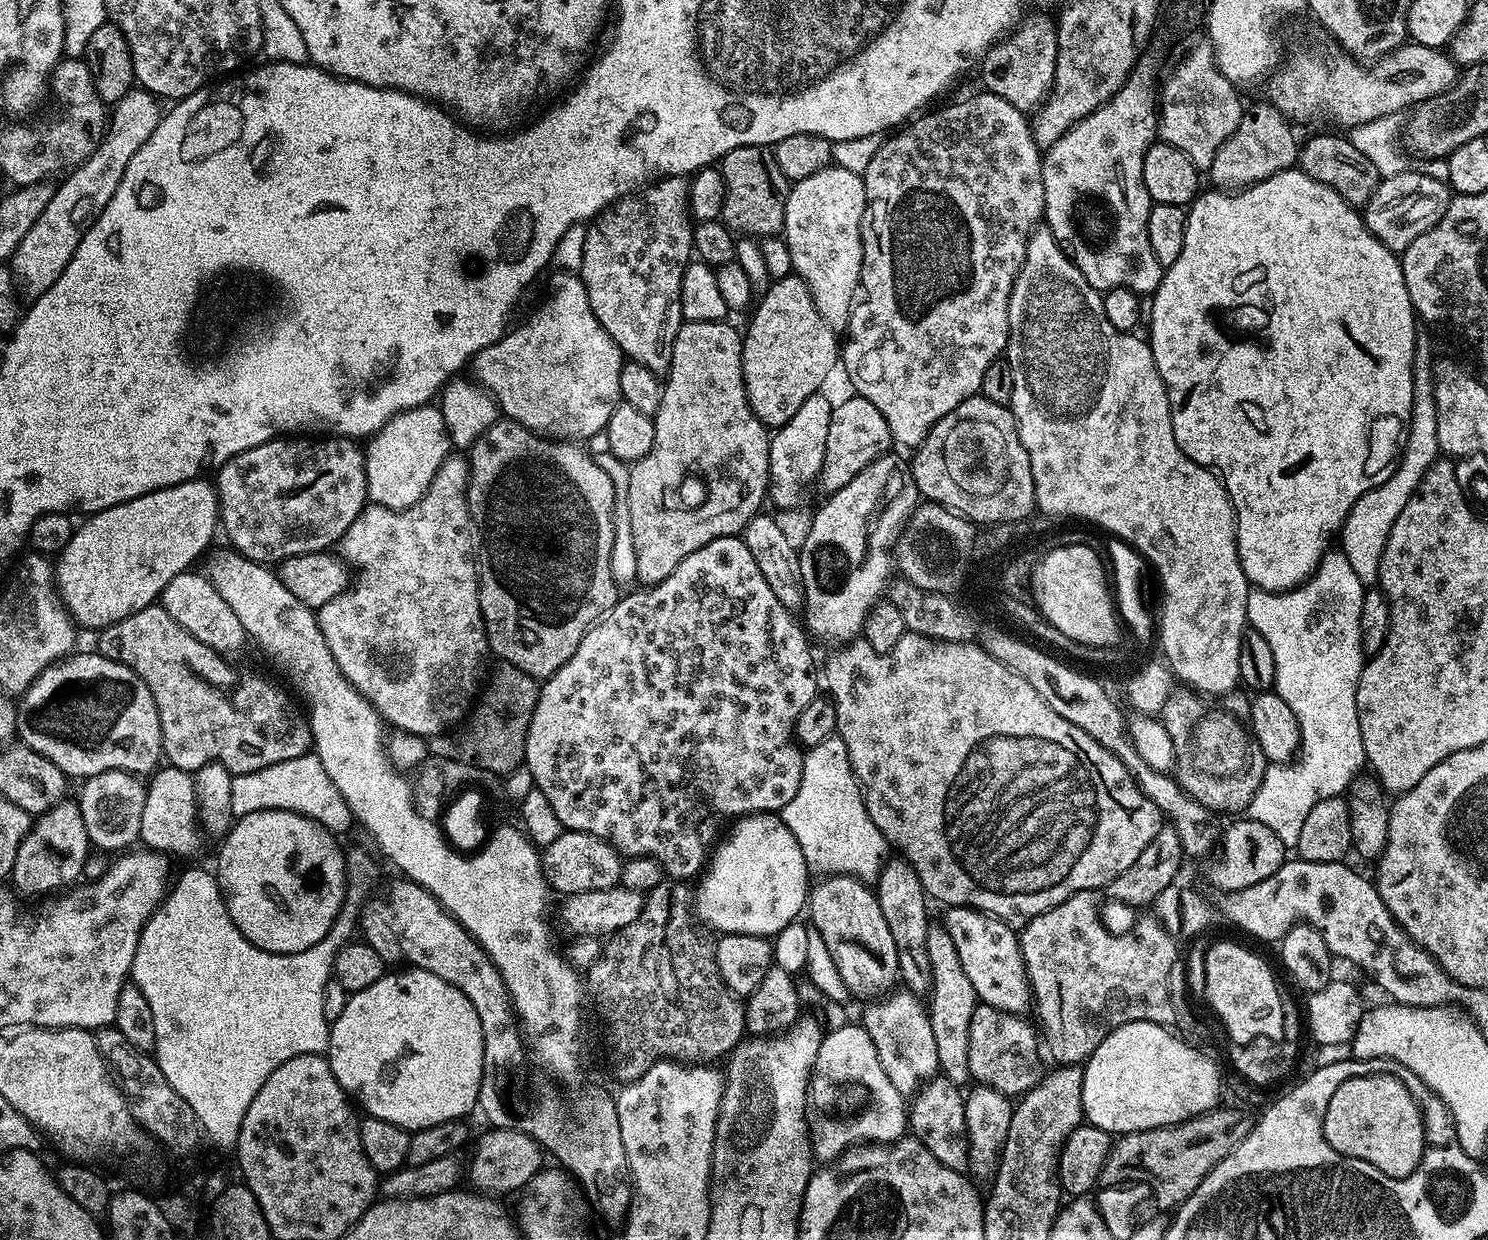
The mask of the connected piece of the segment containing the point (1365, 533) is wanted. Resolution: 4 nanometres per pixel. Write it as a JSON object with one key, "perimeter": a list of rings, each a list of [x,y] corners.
{"perimeter":[[[1424,332],[1417,333],[1414,356],[1414,402],[1411,408],[1411,421],[1408,424],[1407,442],[1405,442],[1397,470],[1382,486],[1368,491],[1351,507],[1346,522],[1340,531],[1340,550],[1346,554],[1350,566],[1359,580],[1366,586],[1379,581],[1382,550],[1391,526],[1397,521],[1402,509],[1413,496],[1414,490],[1421,484],[1430,466],[1439,459],[1437,411],[1434,407],[1433,386],[1435,384],[1434,355],[1432,356],[1430,338]]]}

